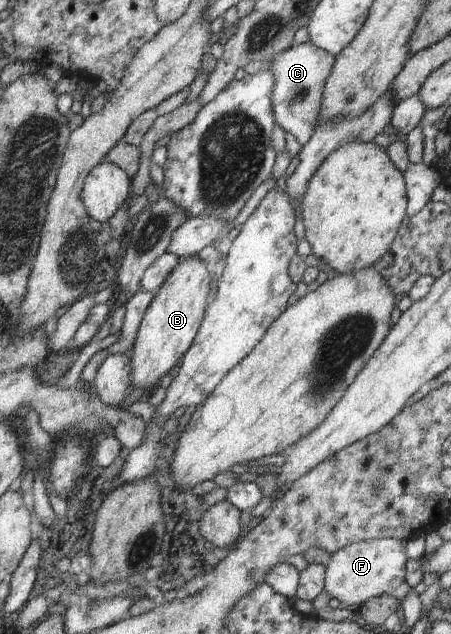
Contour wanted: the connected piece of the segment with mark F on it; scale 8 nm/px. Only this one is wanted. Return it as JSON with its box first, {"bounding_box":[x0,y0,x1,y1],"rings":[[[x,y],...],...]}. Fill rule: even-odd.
{"bounding_box":[323,538,414,608],"rings":[[[376,538],[356,542],[331,554],[325,567],[323,592],[332,599],[338,599],[342,606],[359,608],[368,600],[391,595],[399,601],[410,595],[414,589],[406,582],[406,561],[404,541],[394,538]]]}

